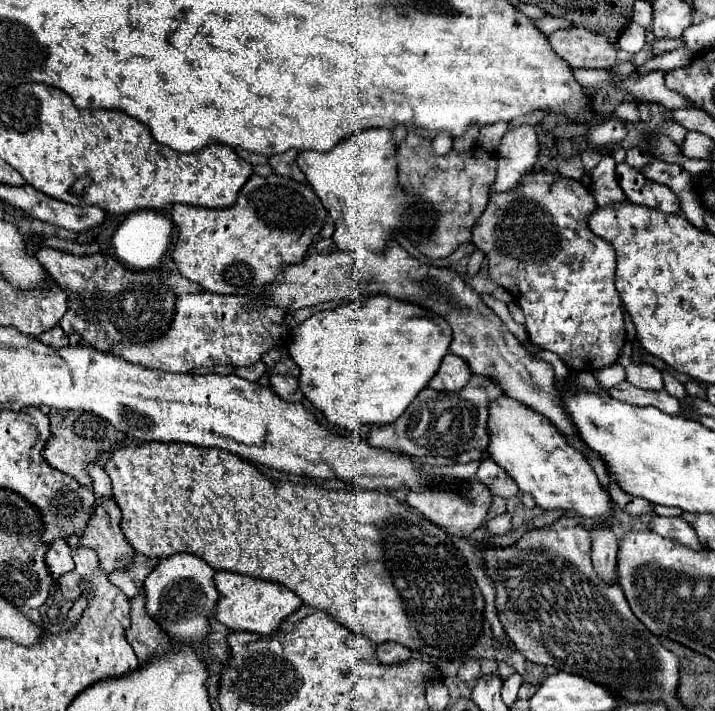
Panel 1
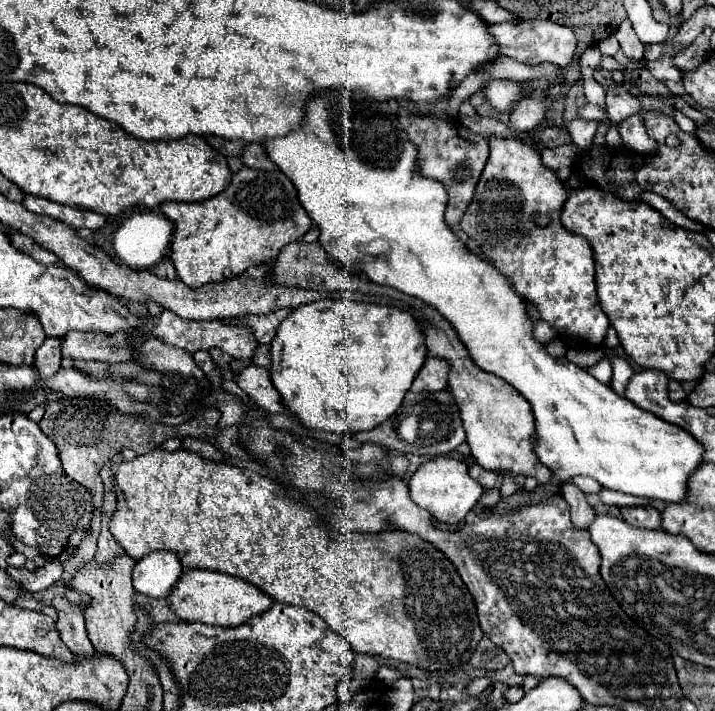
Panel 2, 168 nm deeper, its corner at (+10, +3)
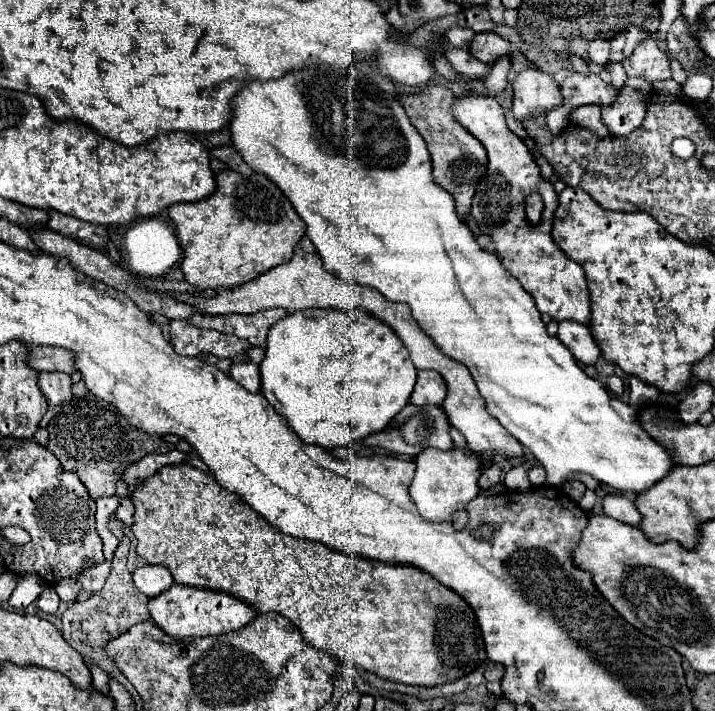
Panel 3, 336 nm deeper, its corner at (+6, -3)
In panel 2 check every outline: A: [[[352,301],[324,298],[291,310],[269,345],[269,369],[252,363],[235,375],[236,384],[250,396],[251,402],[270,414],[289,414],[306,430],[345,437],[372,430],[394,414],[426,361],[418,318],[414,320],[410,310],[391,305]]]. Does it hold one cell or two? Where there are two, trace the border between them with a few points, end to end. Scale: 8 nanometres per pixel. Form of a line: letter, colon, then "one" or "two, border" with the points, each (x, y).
A: two, border (269, 369), (271, 384), (277, 391), (278, 398), (287, 412)

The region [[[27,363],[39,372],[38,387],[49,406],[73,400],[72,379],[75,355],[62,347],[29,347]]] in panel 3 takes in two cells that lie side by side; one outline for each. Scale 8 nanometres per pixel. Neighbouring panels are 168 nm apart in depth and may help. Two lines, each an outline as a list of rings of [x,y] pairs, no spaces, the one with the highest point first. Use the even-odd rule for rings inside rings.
[[[29,347],[27,363],[35,371],[57,371],[65,374],[76,372],[75,355],[62,347]]]
[[[57,371],[40,372],[38,376],[38,387],[49,406],[62,405],[73,400],[72,379],[69,374]]]

